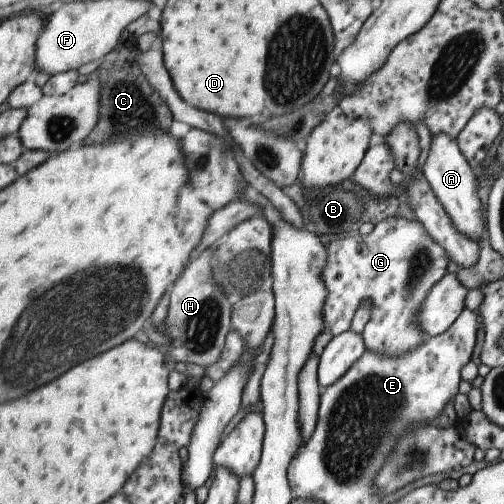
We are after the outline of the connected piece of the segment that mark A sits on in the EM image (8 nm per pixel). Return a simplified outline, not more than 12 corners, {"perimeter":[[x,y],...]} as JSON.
{"perimeter":[[430,134],[422,173],[453,226],[475,242],[477,182],[458,144]]}

